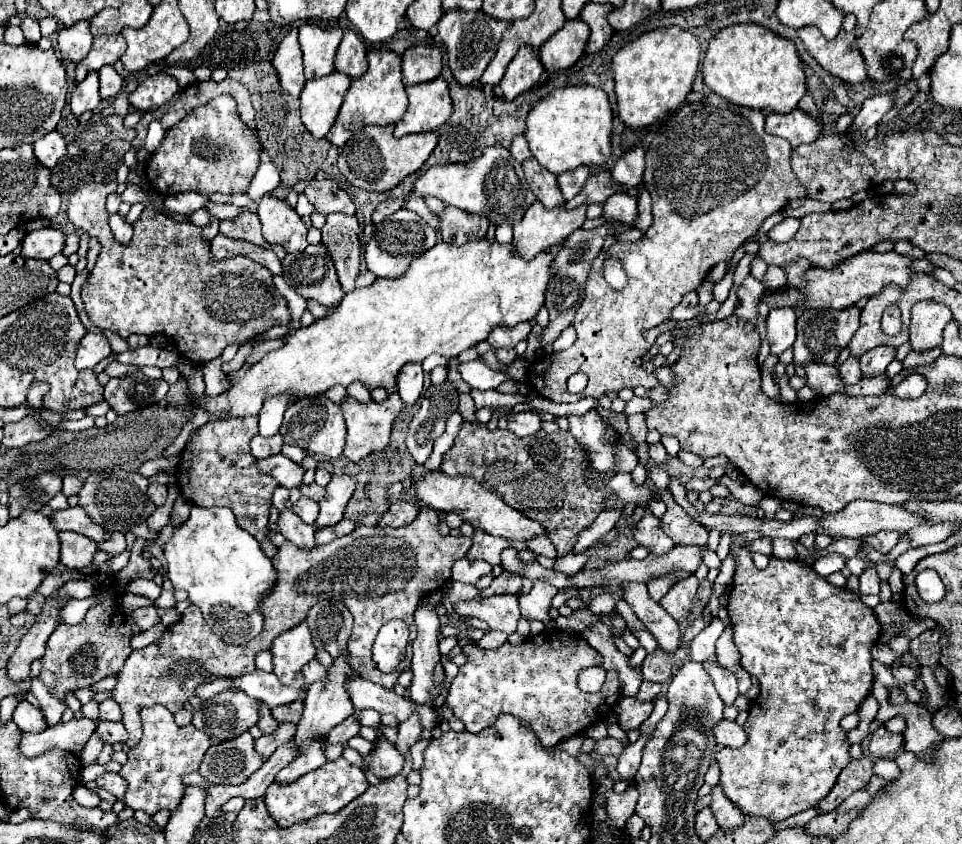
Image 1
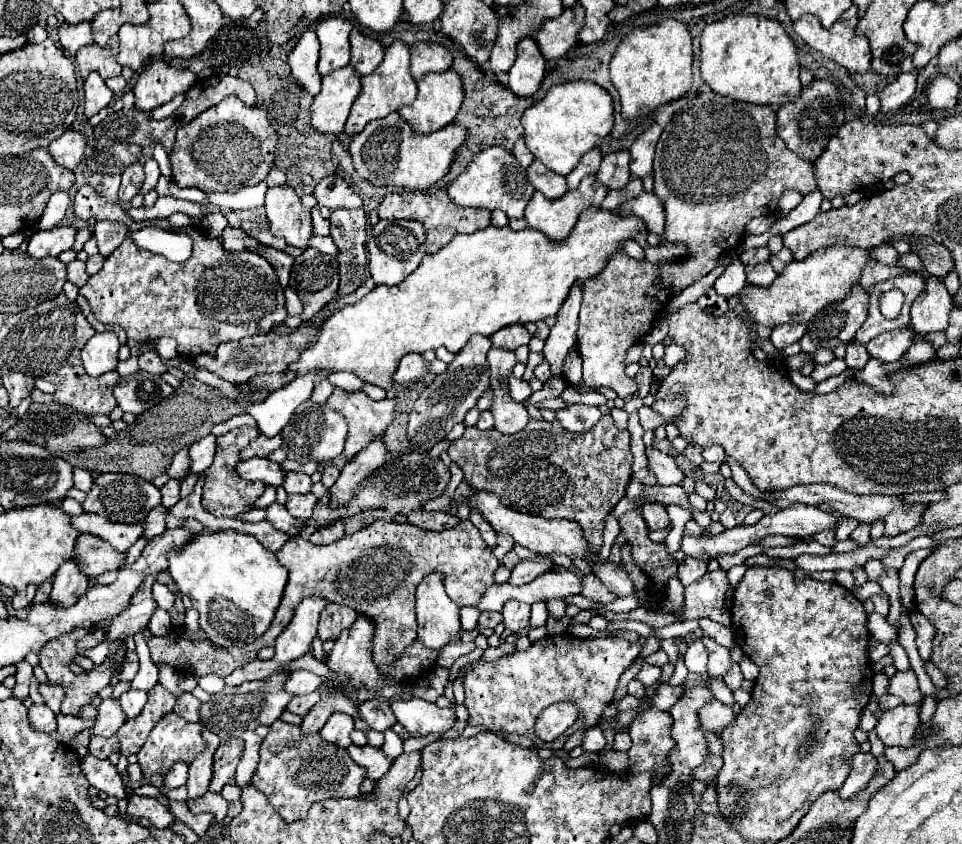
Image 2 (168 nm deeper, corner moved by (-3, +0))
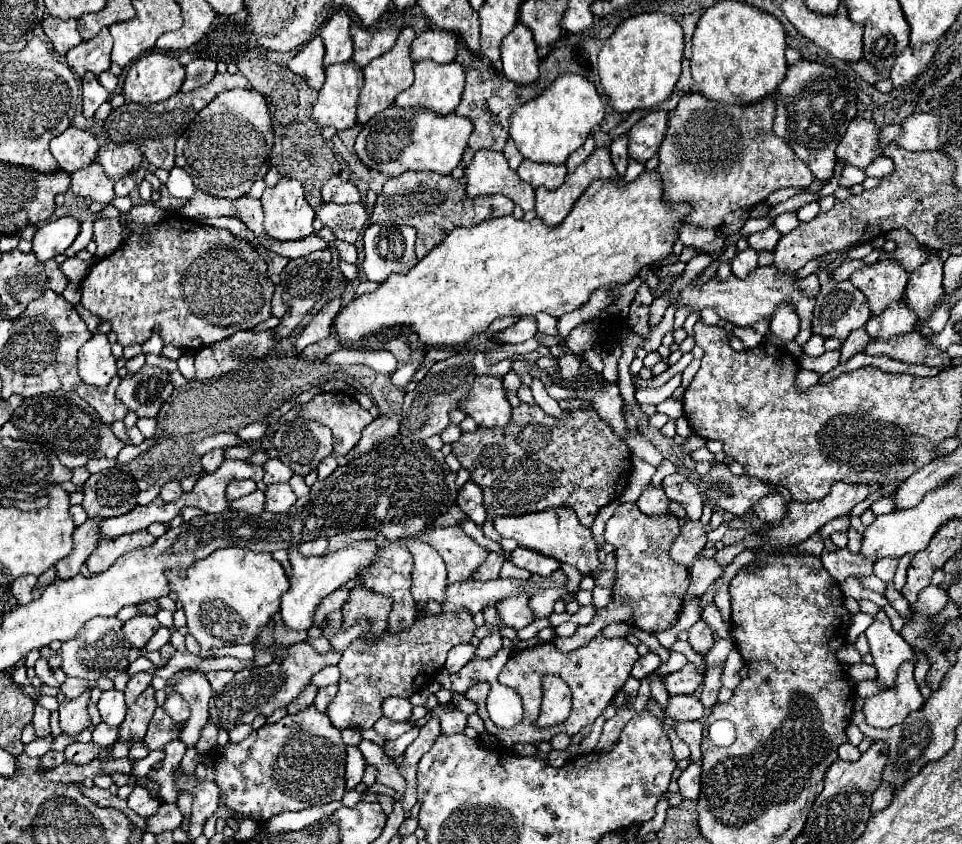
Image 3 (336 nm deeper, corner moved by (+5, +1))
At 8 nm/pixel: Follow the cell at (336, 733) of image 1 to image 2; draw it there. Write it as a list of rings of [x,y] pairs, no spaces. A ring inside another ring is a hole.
[[[375,698],[375,700],[367,700],[363,704],[359,704],[357,716],[353,716],[355,720],[363,720],[369,728],[373,730],[387,730],[391,728],[397,720],[389,708],[389,700],[387,698]]]

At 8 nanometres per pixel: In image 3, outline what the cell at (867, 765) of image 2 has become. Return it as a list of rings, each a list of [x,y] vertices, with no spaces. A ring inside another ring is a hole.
[[[843,743],[839,745],[839,759],[845,759],[845,761],[857,761],[859,759],[859,749],[855,745],[849,745],[849,743]]]

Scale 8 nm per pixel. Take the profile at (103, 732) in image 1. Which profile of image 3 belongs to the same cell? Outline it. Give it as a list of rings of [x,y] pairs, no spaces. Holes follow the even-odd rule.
[[[71,743],[65,747],[65,761],[71,761],[75,765],[83,765],[87,761],[91,761],[95,757],[95,753],[99,753],[101,747],[95,743]]]

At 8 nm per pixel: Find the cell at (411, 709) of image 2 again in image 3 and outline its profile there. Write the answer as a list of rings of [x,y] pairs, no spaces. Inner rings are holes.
[[[435,707],[431,711],[433,717],[439,717],[441,729],[445,735],[461,733],[467,727],[467,715],[461,713],[459,709],[445,709],[445,707]]]

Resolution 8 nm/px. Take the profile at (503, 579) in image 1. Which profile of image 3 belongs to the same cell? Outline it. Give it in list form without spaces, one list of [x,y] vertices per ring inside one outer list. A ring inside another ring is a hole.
[[[521,545],[513,551],[511,563],[515,563],[517,567],[523,567],[535,575],[541,575],[541,577],[549,577],[553,571],[557,571],[561,567],[561,563],[555,561],[553,557],[543,557],[541,553],[535,553],[533,549],[523,549]]]

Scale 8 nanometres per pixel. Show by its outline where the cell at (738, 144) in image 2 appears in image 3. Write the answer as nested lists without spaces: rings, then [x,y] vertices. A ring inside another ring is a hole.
[[[701,93],[685,95],[677,109],[671,113],[669,129],[659,147],[659,167],[667,201],[687,201],[693,205],[687,215],[687,223],[705,229],[715,229],[723,225],[727,213],[753,207],[765,201],[771,193],[785,187],[809,187],[815,181],[811,169],[793,153],[793,149],[773,133],[775,119],[775,99],[767,97],[753,105],[723,105],[703,97]]]

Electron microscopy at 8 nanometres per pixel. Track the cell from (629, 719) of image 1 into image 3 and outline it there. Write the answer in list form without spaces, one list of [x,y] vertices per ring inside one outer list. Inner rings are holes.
[[[687,663],[681,671],[665,677],[669,695],[683,695],[683,693],[691,695],[701,683],[703,683],[703,671],[697,669],[697,665],[693,663]]]

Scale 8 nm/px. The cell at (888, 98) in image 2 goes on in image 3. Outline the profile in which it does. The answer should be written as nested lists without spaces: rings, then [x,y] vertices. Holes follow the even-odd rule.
[[[941,37],[939,41],[933,41],[931,45],[923,45],[923,49],[911,49],[911,45],[907,45],[907,49],[903,49],[903,53],[897,57],[893,69],[891,69],[891,81],[893,87],[901,87],[907,81],[913,81],[923,69],[925,65],[931,61],[931,57],[935,55],[935,51],[939,49],[939,45],[945,41],[945,37]]]

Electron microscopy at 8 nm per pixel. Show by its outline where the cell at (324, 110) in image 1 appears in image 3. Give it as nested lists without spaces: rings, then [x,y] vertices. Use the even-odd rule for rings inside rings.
[[[353,61],[325,69],[327,81],[315,103],[315,121],[321,127],[349,129],[357,123],[357,95],[363,87],[363,71]]]

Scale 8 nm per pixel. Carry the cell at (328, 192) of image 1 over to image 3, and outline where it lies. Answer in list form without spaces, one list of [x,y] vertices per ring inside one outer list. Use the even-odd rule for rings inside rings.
[[[337,175],[337,177],[331,177],[323,189],[321,189],[321,195],[323,195],[323,201],[331,201],[331,203],[359,203],[361,201],[361,195],[359,195],[359,189],[345,177]]]

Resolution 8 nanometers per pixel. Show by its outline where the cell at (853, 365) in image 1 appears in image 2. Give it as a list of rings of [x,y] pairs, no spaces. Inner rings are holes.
[[[851,342],[847,344],[847,356],[845,362],[849,368],[863,368],[869,360],[869,354],[865,350],[865,346],[859,346],[859,342]]]

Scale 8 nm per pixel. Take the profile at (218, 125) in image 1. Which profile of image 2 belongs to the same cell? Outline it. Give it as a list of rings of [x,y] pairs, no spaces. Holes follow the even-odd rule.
[[[227,96],[221,104],[201,112],[195,116],[187,126],[181,126],[177,130],[173,152],[169,154],[169,162],[173,168],[173,180],[179,188],[199,188],[203,192],[237,192],[239,188],[253,186],[267,178],[273,158],[275,158],[275,144],[277,144],[277,132],[267,120],[267,112],[259,106],[249,108],[239,98]]]

